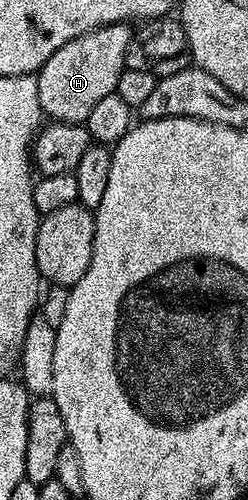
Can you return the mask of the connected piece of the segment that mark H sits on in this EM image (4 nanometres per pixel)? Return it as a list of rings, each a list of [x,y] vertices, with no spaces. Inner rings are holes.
[[[116,22],[95,28],[75,40],[67,40],[67,44],[63,44],[63,48],[59,48],[36,73],[42,115],[54,122],[84,124],[95,103],[115,93],[119,76],[126,70],[125,53],[134,33],[132,25]]]

